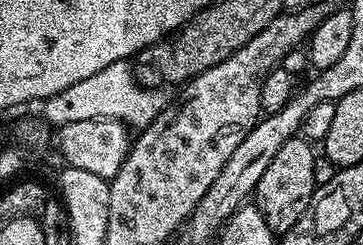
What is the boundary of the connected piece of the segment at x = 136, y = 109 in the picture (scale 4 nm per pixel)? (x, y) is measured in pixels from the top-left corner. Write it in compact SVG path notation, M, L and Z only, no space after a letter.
M121 61L114 65L106 65L106 69L101 69L99 73L93 73L91 77L85 77L75 85L70 85L70 89L62 89L62 93L43 100L45 115L43 118L53 128L66 125L70 121L113 119L129 129L143 129L164 110L166 106L164 94L163 90L142 86L136 80L135 70L127 62Z

